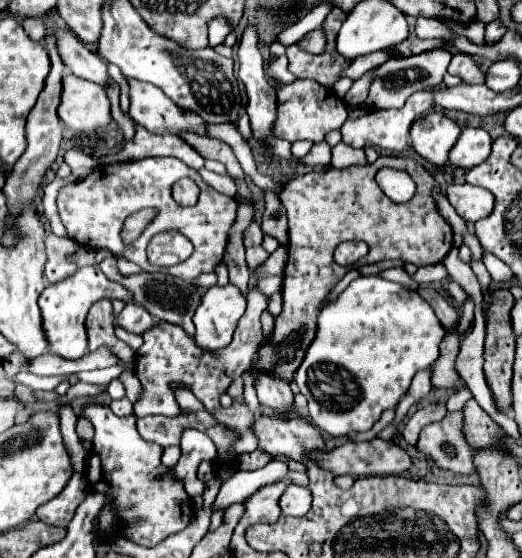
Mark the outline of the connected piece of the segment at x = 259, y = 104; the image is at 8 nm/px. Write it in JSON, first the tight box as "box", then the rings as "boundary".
{"box":[238,27,276,141],"boundary":[[[244,27],[240,43],[238,43],[238,73],[242,83],[246,85],[246,95],[248,95],[248,117],[252,125],[252,133],[258,141],[262,141],[264,135],[272,135],[272,123],[276,119],[276,89],[270,83],[268,75],[264,73],[264,59],[258,49],[258,29],[256,27]]]}

